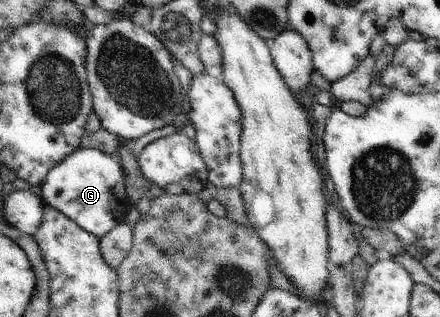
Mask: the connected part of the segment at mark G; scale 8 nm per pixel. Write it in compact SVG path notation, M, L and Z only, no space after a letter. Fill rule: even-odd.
M79 147L49 170L37 191L46 205L53 206L74 224L101 239L124 222L131 208L125 184L125 172L116 156L98 149Z

